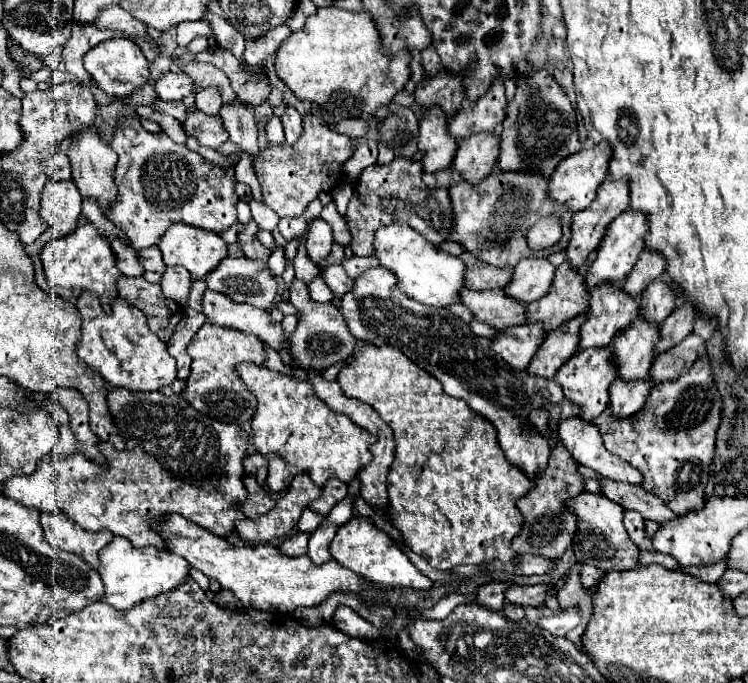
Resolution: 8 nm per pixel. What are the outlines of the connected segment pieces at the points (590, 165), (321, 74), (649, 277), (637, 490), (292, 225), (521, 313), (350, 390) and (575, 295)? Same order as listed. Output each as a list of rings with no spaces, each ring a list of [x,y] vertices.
[[[599,142],[591,148],[583,148],[581,152],[577,154],[571,154],[569,158],[565,158],[557,168],[555,172],[551,174],[551,180],[549,180],[549,198],[553,202],[559,202],[559,204],[567,204],[569,210],[573,212],[579,212],[583,208],[587,208],[595,194],[597,194],[597,188],[601,186],[601,182],[607,178],[607,166],[609,166],[609,158],[611,158],[611,150],[609,150],[609,142]]]
[[[329,6],[329,8],[317,8],[313,16],[307,16],[305,26],[299,32],[293,32],[279,46],[275,58],[275,72],[299,100],[313,102],[321,110],[333,114],[335,120],[341,120],[341,118],[373,116],[377,108],[387,106],[409,80],[409,62],[411,54],[407,50],[401,50],[397,56],[381,54],[381,36],[373,24],[373,18],[367,12],[347,12]]]
[[[643,250],[643,254],[639,256],[637,264],[633,266],[633,270],[627,274],[627,278],[621,284],[621,288],[629,296],[639,298],[641,292],[645,290],[645,286],[649,286],[649,282],[657,280],[663,272],[665,272],[665,260],[661,258],[661,254]]]
[[[597,478],[601,492],[611,498],[613,502],[617,502],[619,506],[627,508],[627,510],[637,510],[645,520],[655,520],[655,522],[667,522],[677,518],[677,514],[673,514],[661,498],[641,490],[641,486],[633,486],[629,482],[613,482],[609,478]]]
[[[311,206],[305,210],[305,214],[301,218],[295,218],[295,220],[279,220],[279,232],[283,234],[285,240],[293,240],[297,236],[303,236],[303,230],[305,230],[305,220],[311,216]]]
[[[463,288],[459,300],[469,308],[477,320],[489,324],[491,328],[507,328],[525,322],[525,306],[513,298],[505,298],[501,290],[469,290]]]
[[[363,342],[359,352],[353,352],[337,374],[337,382],[343,386],[347,396],[373,406],[393,428],[397,446],[395,460],[387,475],[387,514],[391,526],[401,532],[405,546],[419,556],[425,556],[425,560],[437,570],[451,570],[459,564],[483,564],[491,560],[513,562],[517,554],[509,548],[509,542],[517,536],[523,522],[515,502],[531,490],[533,482],[529,482],[517,466],[507,462],[495,438],[495,428],[491,428],[491,424],[483,416],[475,414],[465,402],[447,396],[437,378],[429,376],[391,346],[373,346],[371,342]]]
[[[561,264],[555,272],[551,290],[527,306],[527,322],[543,322],[545,332],[561,326],[561,322],[575,318],[589,310],[589,292],[585,288],[585,264],[569,268]]]

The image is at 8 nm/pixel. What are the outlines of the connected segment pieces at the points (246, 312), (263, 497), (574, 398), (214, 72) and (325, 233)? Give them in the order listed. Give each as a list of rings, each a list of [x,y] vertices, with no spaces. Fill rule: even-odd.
[[[209,288],[205,290],[201,304],[203,304],[203,314],[211,324],[229,326],[245,334],[253,334],[269,342],[271,348],[279,350],[283,340],[283,328],[281,324],[275,324],[271,320],[267,310],[261,310],[251,304],[239,304],[229,296],[213,292]]]
[[[245,476],[243,480],[249,498],[241,504],[237,504],[237,508],[247,516],[247,518],[259,518],[261,514],[267,514],[271,508],[275,506],[275,500],[269,496],[269,492],[265,492],[263,486],[259,486],[255,482],[253,476]]]
[[[603,348],[603,350],[579,350],[575,354],[575,358],[569,358],[569,360],[571,362],[565,362],[561,366],[555,380],[563,388],[565,398],[581,408],[581,418],[583,420],[593,420],[609,406],[607,388],[617,378],[617,372],[615,372],[613,362],[611,362],[609,348]]]
[[[177,60],[177,64],[183,68],[185,74],[189,74],[197,82],[197,88],[219,88],[223,104],[237,102],[237,94],[233,94],[233,88],[229,86],[229,78],[225,78],[225,74],[221,70],[217,70],[215,66],[199,64],[199,62],[183,64],[179,60]]]
[[[321,216],[309,220],[309,228],[305,232],[305,248],[311,262],[319,264],[329,254],[331,244],[333,244],[333,236],[329,224]]]

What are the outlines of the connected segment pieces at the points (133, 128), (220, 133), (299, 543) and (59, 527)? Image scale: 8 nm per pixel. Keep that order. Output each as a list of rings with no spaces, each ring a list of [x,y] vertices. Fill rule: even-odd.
[[[121,120],[121,126],[115,130],[113,140],[109,142],[111,148],[117,152],[119,160],[113,172],[115,186],[117,186],[117,198],[107,210],[107,220],[111,220],[117,228],[125,232],[125,238],[135,250],[141,250],[145,246],[153,246],[159,242],[161,234],[173,224],[173,222],[185,222],[195,228],[203,228],[209,232],[223,232],[229,226],[235,224],[237,212],[235,202],[239,200],[233,190],[233,170],[225,172],[219,166],[207,162],[201,154],[189,150],[187,146],[175,144],[167,134],[151,134],[147,132],[139,120]]]
[[[199,110],[187,112],[185,122],[181,122],[181,126],[183,126],[187,136],[195,138],[201,146],[209,146],[213,150],[219,150],[229,140],[229,134],[225,134],[221,118],[207,116]]]
[[[297,532],[293,534],[289,540],[285,540],[279,550],[285,554],[285,556],[303,556],[307,552],[307,542],[309,542],[309,532]]]
[[[61,510],[41,512],[41,524],[43,524],[47,540],[57,550],[77,554],[93,570],[99,568],[101,548],[107,546],[115,536],[115,534],[109,534],[109,530],[99,530],[99,532],[83,530],[71,518],[67,518]]]

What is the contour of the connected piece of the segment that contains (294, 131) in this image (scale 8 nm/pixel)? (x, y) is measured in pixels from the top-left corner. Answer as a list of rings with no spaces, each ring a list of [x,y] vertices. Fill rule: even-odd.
[[[287,108],[287,112],[281,116],[283,120],[283,128],[285,128],[285,138],[287,138],[287,144],[295,144],[297,138],[301,136],[301,130],[303,130],[303,120],[299,116],[299,112],[295,108]]]

